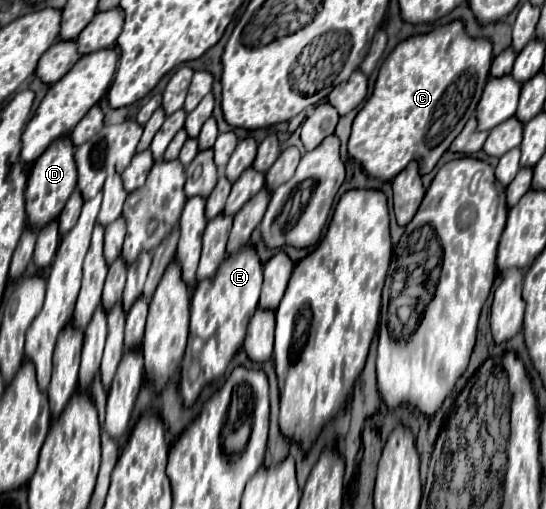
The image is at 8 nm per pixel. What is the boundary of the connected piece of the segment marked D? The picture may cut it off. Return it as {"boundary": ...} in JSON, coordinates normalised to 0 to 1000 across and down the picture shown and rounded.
{"boundary":[[[126,267],[104,271],[64,314],[64,322],[57,330],[57,342],[53,342],[53,354],[49,354],[49,373],[46,373],[46,405],[49,405],[53,440],[64,452],[75,452],[82,440],[90,440],[93,432],[101,432],[108,424],[108,417],[115,413],[123,389],[130,385],[130,377],[141,361],[141,330],[137,330],[134,299],[137,299],[137,287],[134,287]]]}

